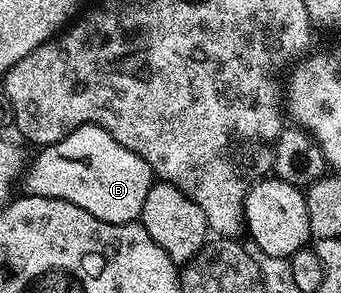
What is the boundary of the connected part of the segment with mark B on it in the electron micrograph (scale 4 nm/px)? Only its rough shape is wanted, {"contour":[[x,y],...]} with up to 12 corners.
{"contour":[[100,126],[43,147],[25,195],[110,224],[139,219],[154,175]]}

